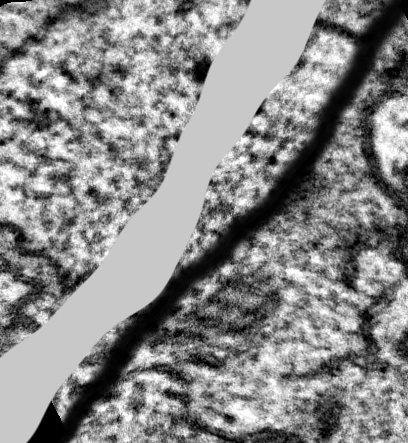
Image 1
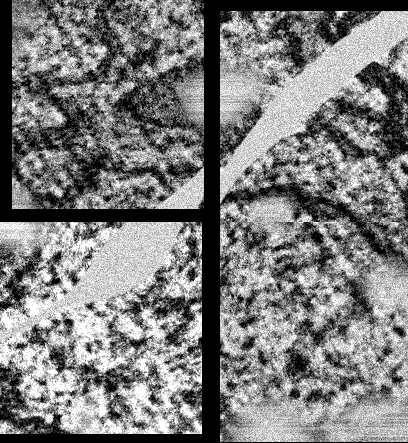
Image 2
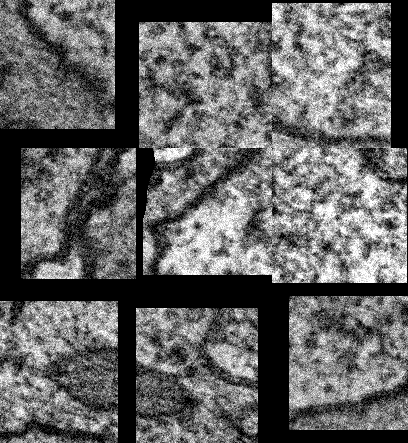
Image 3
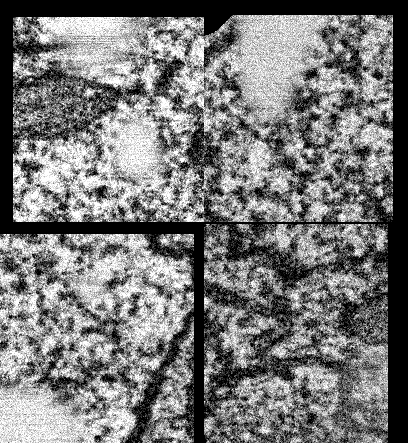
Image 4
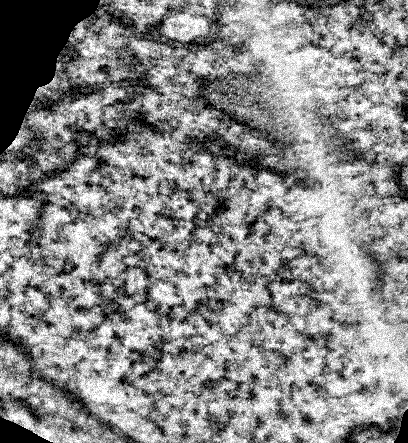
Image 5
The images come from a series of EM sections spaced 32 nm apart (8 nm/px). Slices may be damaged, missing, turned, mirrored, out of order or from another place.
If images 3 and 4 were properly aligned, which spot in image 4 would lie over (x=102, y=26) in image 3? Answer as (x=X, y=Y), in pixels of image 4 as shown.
(x=71, y=251)

